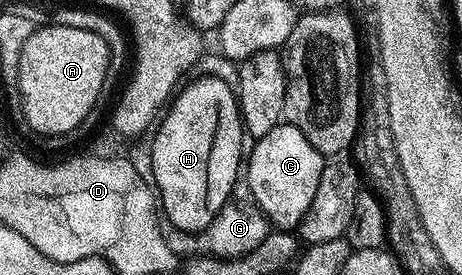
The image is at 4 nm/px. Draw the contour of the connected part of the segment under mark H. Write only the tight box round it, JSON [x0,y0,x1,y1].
[150,79,245,233]

